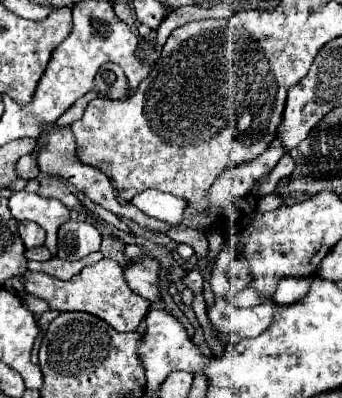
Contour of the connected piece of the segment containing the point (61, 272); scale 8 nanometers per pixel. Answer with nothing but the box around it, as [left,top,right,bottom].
[28,252,102,280]

